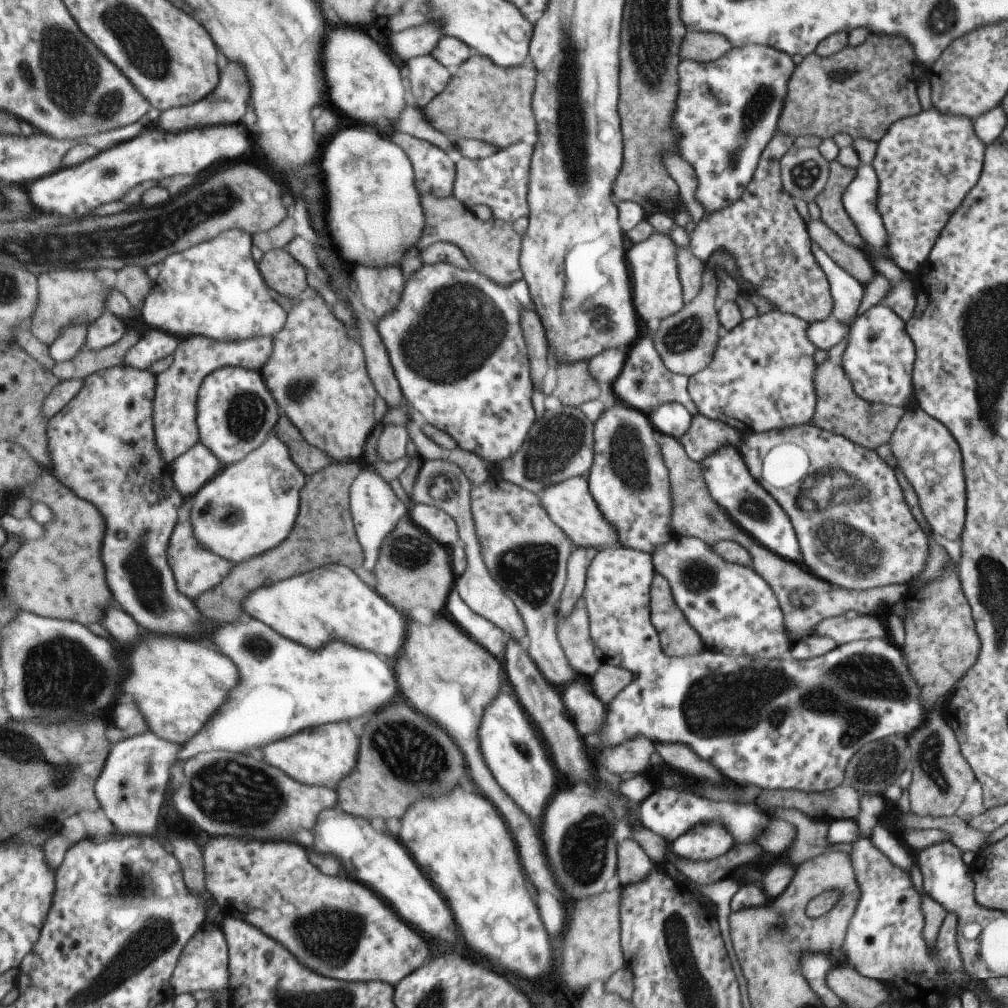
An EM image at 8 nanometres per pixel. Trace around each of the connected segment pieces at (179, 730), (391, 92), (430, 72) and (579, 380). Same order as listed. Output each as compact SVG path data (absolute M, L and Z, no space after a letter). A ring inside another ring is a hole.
M159 633L153 634L153 638L147 634L133 646L129 654L129 678L125 678L123 690L133 696L151 732L165 740L180 745L187 744L220 712L224 702L231 697L231 688L235 688L237 682L240 684L240 670L233 659L217 650L218 648L207 648L191 638L163 636Z
M339 26L331 30L325 42L323 64L333 104L353 120L373 126L377 120L381 122L383 116L385 120L395 120L405 106L405 100L401 98L399 70L365 32L351 26ZM371 114L379 114L381 118L371 118Z
M431 54L409 59L404 64L407 68L406 77L409 81L409 90L414 98L414 105L422 111L428 102L448 85L448 82L451 80L452 71L445 68L443 64L438 63Z
M587 362L557 363L555 372L556 385L552 394L562 406L578 407L599 396L597 382L589 374Z

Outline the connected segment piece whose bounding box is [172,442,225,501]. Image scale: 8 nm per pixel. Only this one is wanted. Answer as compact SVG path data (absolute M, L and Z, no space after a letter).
M201 442L173 460L172 465L173 487L188 501L225 468L219 457Z

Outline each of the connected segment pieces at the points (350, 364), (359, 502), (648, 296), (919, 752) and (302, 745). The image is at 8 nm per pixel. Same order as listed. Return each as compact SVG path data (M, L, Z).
M321 296L302 299L292 308L288 312L285 330L274 336L274 353L264 366L262 374L281 413L293 421L313 446L325 451L333 462L352 461L355 458L359 460L363 444L371 434L371 428L375 426L373 400L376 392L368 377L357 336L352 339L348 335L345 324L333 314L331 308L330 300L323 300Z
M366 464L366 467L357 474L356 480L353 481L350 488L352 519L358 542L364 550L364 561L361 562L361 566L371 572L375 568L379 556L379 548L383 544L384 538L399 524L401 516L405 514L405 506L399 506L401 502L397 498L393 498L391 488L385 482L381 482L381 477L380 475L377 476L373 472L373 468Z
M652 235L638 244L633 243L629 248L628 263L633 271L633 302L643 324L652 318L663 321L683 308L684 298L681 298L681 282L677 280L678 268L675 268L675 259L673 246L663 238L652 238Z
M937 710L929 711L929 718L913 733L905 736L910 752L911 781L908 785L907 800L910 812L915 816L951 816L967 790L973 784L973 774L968 761L960 753L955 732L941 718Z
M337 722L294 734L292 737L268 744L262 748L263 760L285 771L291 778L306 785L317 785L336 789L347 777L357 762L357 736L349 722Z

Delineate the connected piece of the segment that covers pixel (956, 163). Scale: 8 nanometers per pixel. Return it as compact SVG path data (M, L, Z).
M931 106L912 117L901 117L876 142L876 153L870 164L878 182L876 209L886 230L890 260L904 273L913 274L927 262L928 254L949 215L955 212L961 199L977 182L986 146L976 135L972 121L961 115L942 113Z

